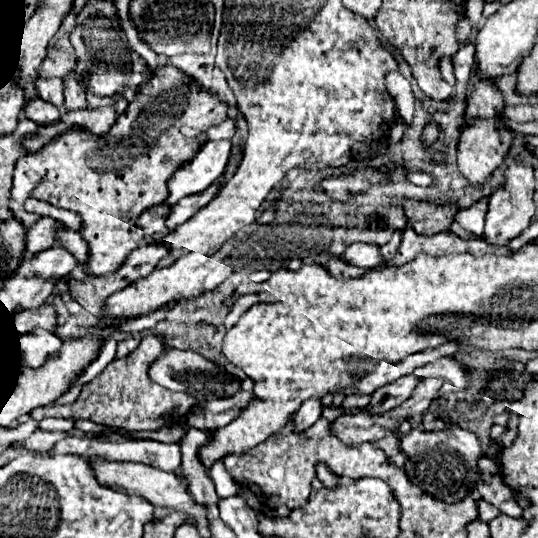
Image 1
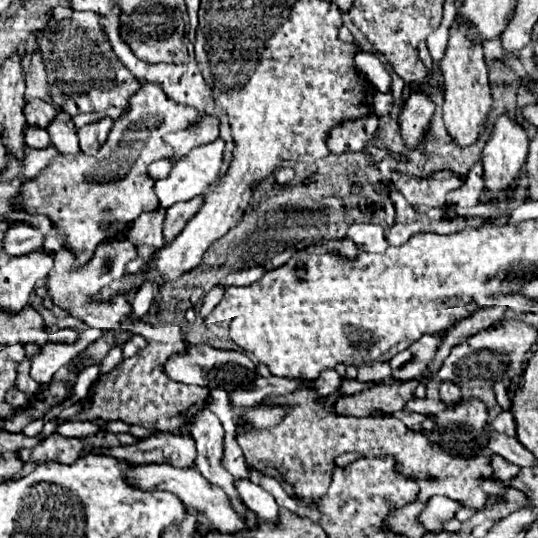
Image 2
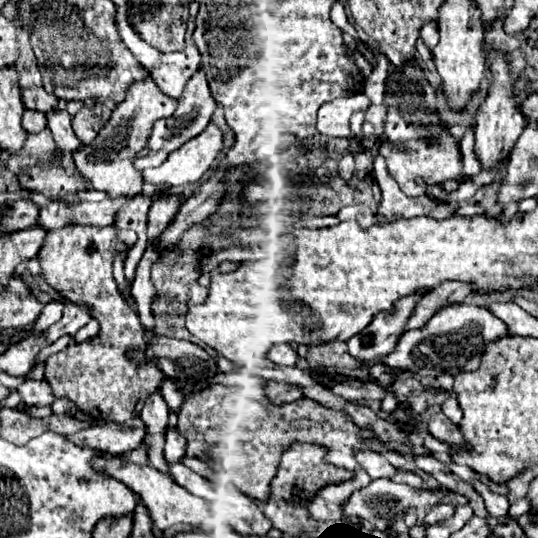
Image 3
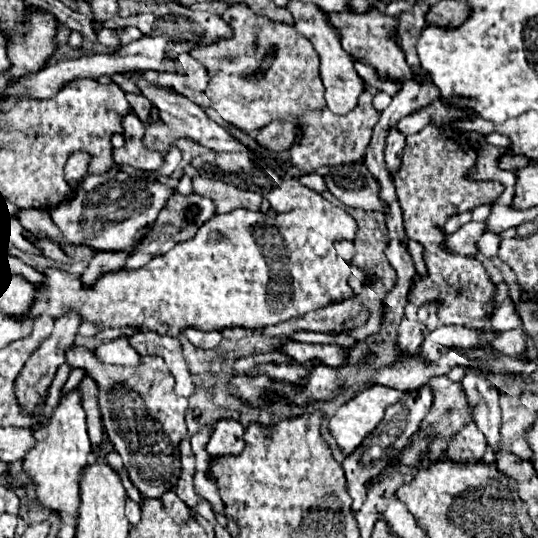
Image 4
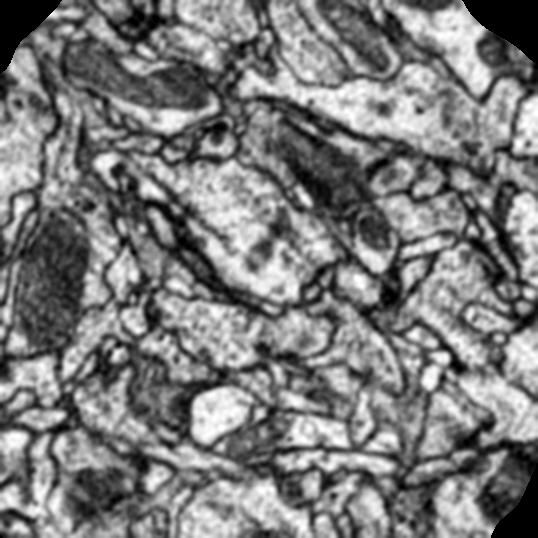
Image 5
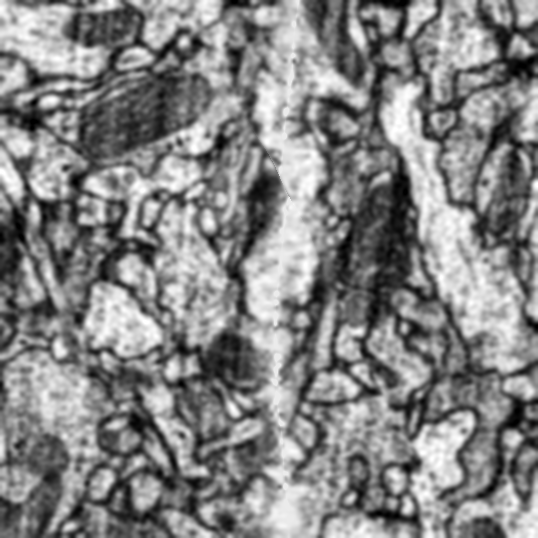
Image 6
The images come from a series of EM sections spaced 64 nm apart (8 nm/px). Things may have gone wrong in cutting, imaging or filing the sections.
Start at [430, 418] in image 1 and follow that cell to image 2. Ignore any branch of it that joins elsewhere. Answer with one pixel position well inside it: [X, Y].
[452, 395]

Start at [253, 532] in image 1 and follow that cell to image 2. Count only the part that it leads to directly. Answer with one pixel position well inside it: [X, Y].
[261, 501]

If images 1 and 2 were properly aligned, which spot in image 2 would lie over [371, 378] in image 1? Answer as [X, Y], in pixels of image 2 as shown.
[379, 352]

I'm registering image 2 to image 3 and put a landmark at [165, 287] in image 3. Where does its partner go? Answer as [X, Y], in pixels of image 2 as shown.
[182, 299]

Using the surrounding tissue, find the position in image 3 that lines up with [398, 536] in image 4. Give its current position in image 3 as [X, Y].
[161, 32]

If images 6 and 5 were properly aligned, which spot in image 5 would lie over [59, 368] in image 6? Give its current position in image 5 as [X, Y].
[210, 490]

